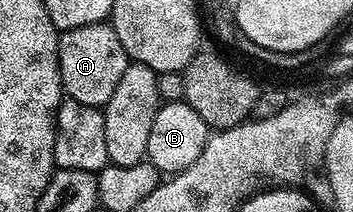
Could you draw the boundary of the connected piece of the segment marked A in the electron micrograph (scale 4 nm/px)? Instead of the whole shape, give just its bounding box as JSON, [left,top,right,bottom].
[57,22,131,109]

